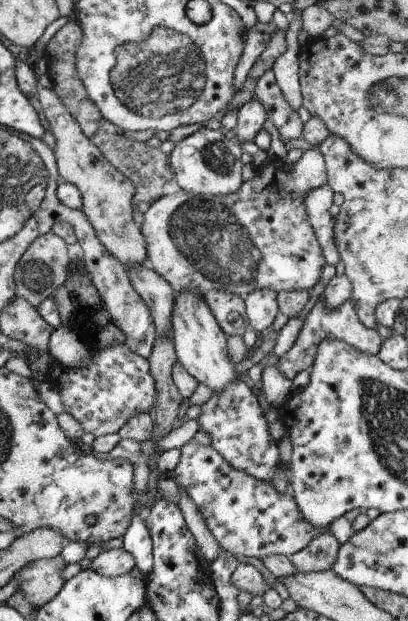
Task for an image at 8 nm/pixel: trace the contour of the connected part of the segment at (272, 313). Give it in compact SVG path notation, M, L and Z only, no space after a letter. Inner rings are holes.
M268 288L250 292L244 299L244 305L249 324L257 334L271 328L279 311L277 292Z

